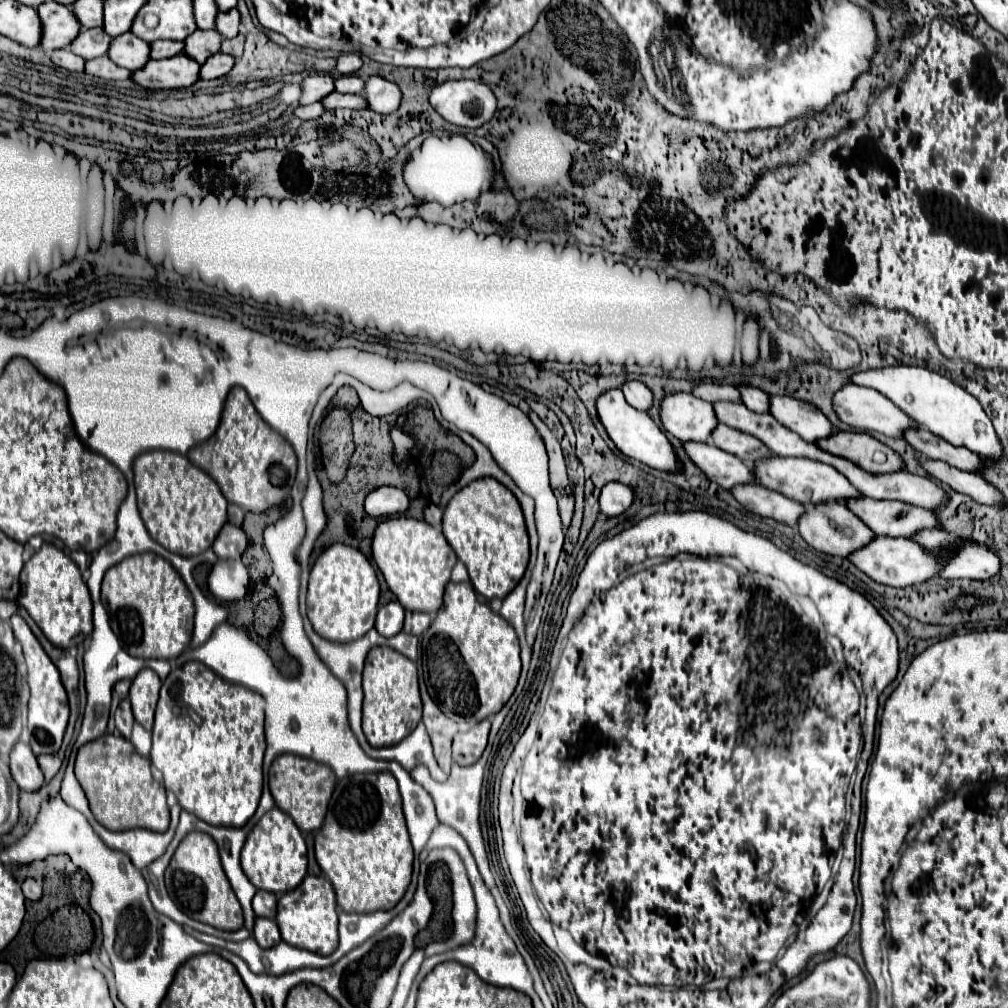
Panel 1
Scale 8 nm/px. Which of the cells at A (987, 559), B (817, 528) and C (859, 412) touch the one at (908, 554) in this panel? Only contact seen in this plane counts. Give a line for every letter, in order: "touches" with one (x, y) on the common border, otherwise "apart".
A: touches (952, 556)
B: touches (862, 547)
C: apart

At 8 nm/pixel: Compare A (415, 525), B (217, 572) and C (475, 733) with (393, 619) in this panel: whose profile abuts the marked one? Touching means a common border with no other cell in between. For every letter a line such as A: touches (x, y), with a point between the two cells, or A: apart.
A: touches (400, 604)
B: apart
C: apart

